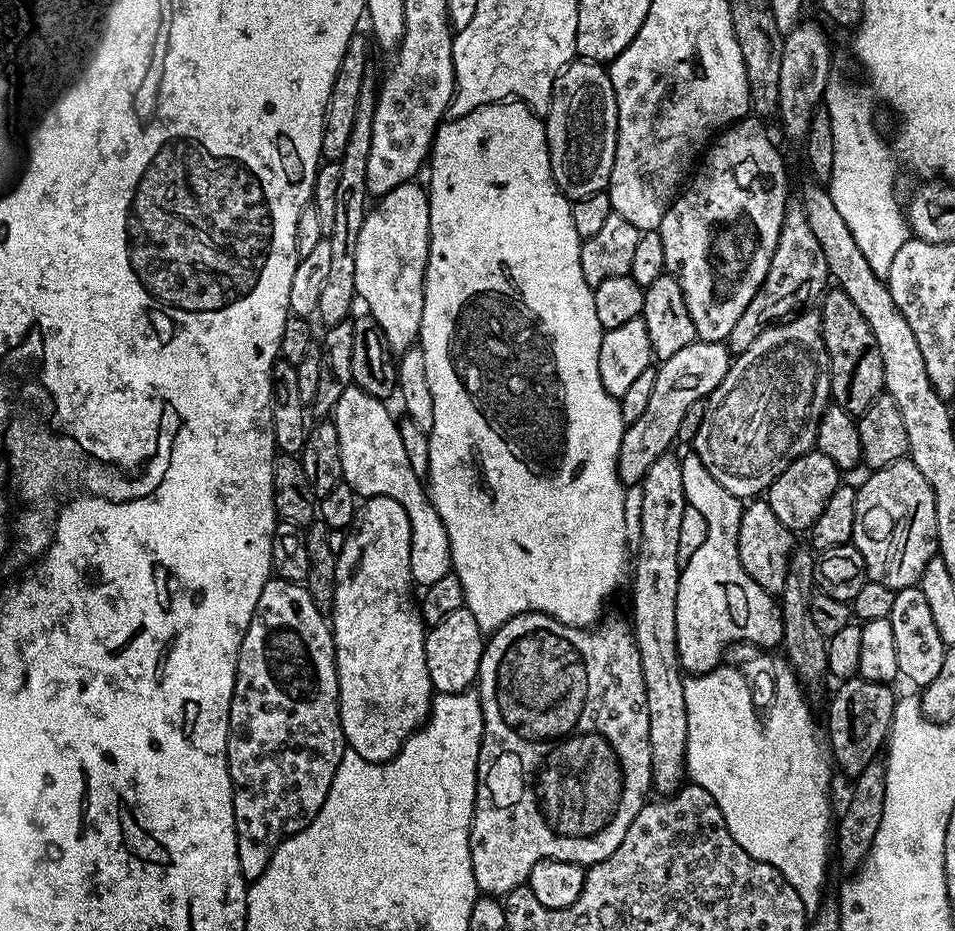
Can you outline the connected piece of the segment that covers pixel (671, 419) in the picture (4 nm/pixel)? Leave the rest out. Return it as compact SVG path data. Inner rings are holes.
M697 339L683 350L677 350L672 357L659 361L645 408L637 414L636 421L633 424L631 421L624 429L622 451L618 458L618 470L622 478L628 476L628 468L634 467L636 460L640 466L649 468L654 466L654 462L658 462L658 458L666 455L666 450L671 449L668 447L677 443L678 426L681 425L686 410L695 403L707 401L712 391L722 382L722 378L726 378L733 359L727 343ZM636 439L644 443L641 448Z

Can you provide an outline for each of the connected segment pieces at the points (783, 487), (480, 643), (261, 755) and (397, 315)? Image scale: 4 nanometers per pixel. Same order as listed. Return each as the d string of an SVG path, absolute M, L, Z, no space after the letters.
M813 450L802 454L766 489L766 499L770 510L778 517L778 522L786 526L793 534L807 533L818 522L818 514L826 510L826 502L830 502L830 494L842 483L841 469L826 454Z
M458 606L443 618L442 622L429 627L424 637L426 646L426 670L437 693L467 692L477 683L480 663L484 657L486 633L478 626L474 614Z
M269 578L256 613L242 638L236 663L236 685L228 715L228 773L232 779L238 862L245 881L257 880L276 847L316 817L326 802L330 782L346 751L340 721L336 651L325 613L314 606L304 584Z
M423 183L400 184L379 197L364 214L362 230L358 230L358 246L354 250L354 286L359 299L368 303L367 311L377 320L393 353L413 347L417 320L424 305L424 271L428 268L430 242L430 202Z

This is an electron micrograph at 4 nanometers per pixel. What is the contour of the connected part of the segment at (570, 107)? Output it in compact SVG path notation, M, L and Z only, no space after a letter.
M576 58L556 75L546 127L550 166L564 195L577 200L605 191L616 157L616 95L605 65Z

